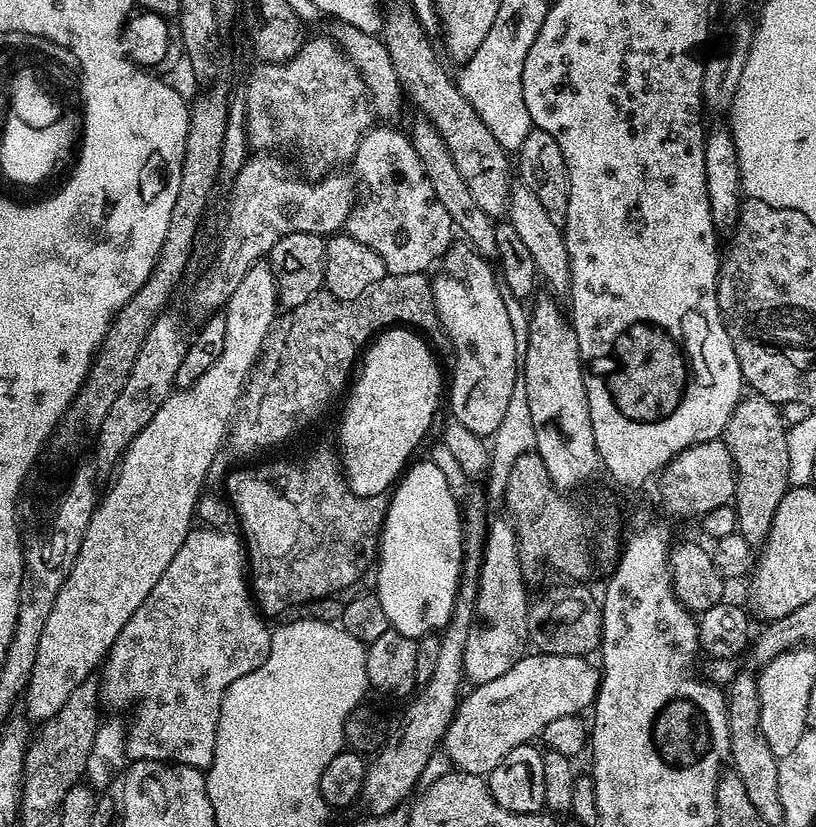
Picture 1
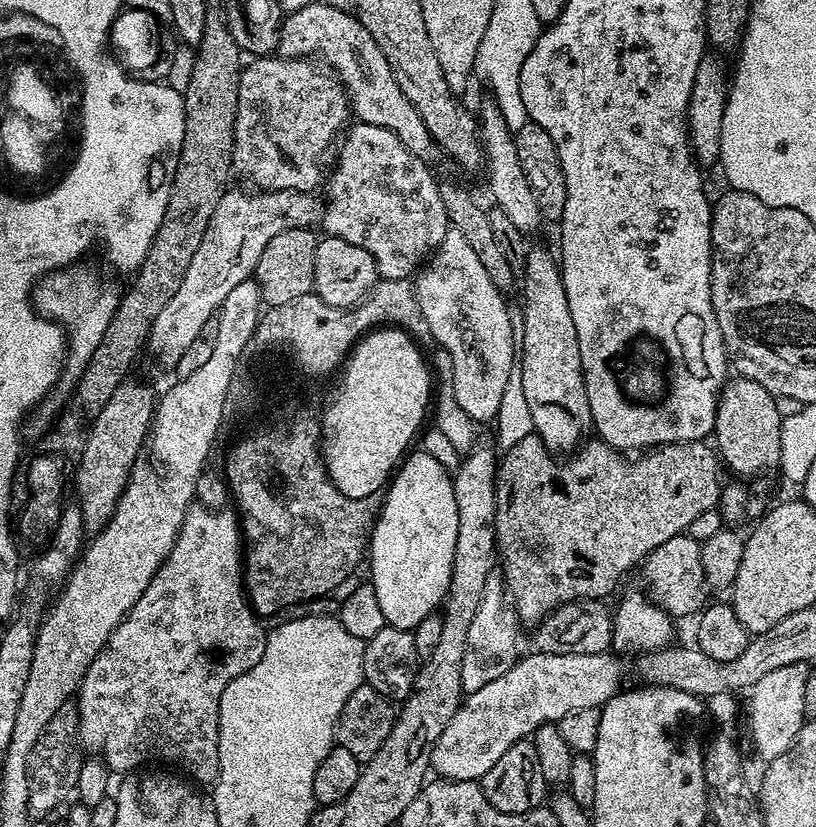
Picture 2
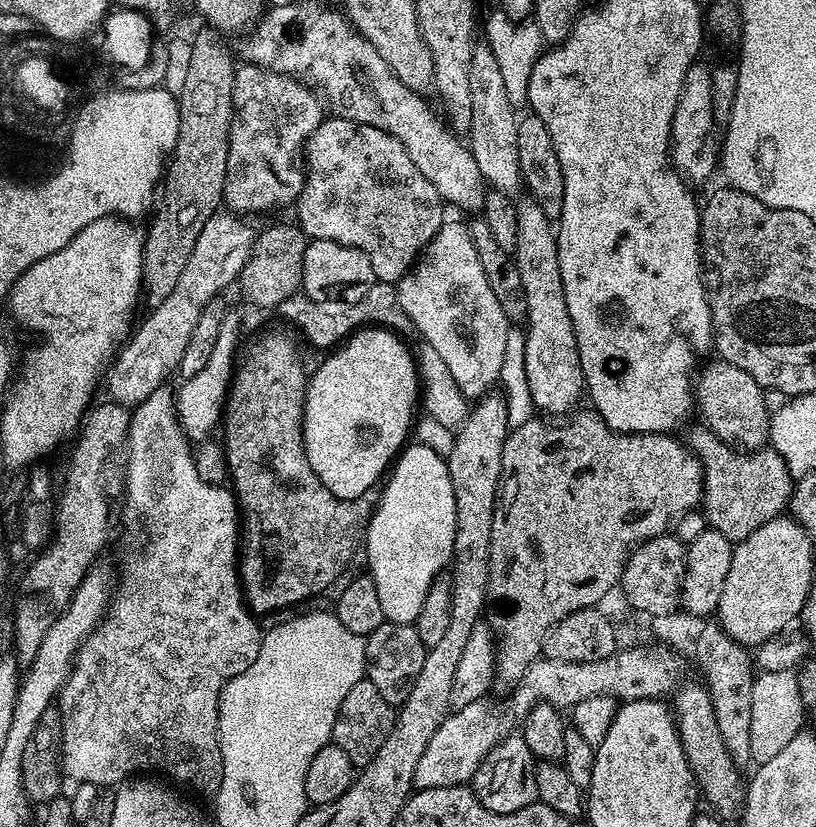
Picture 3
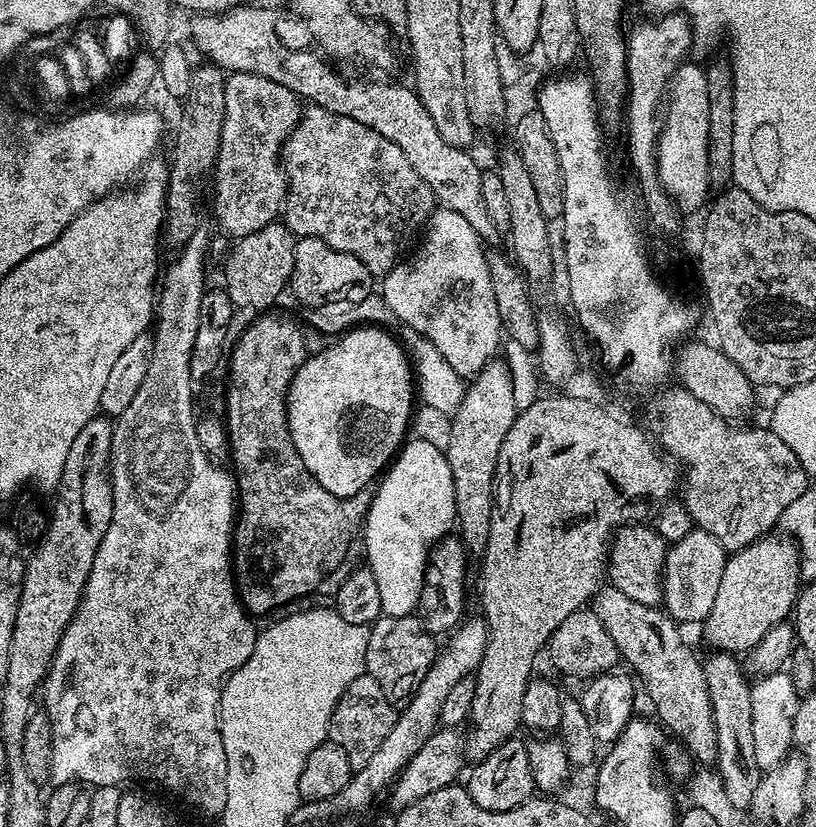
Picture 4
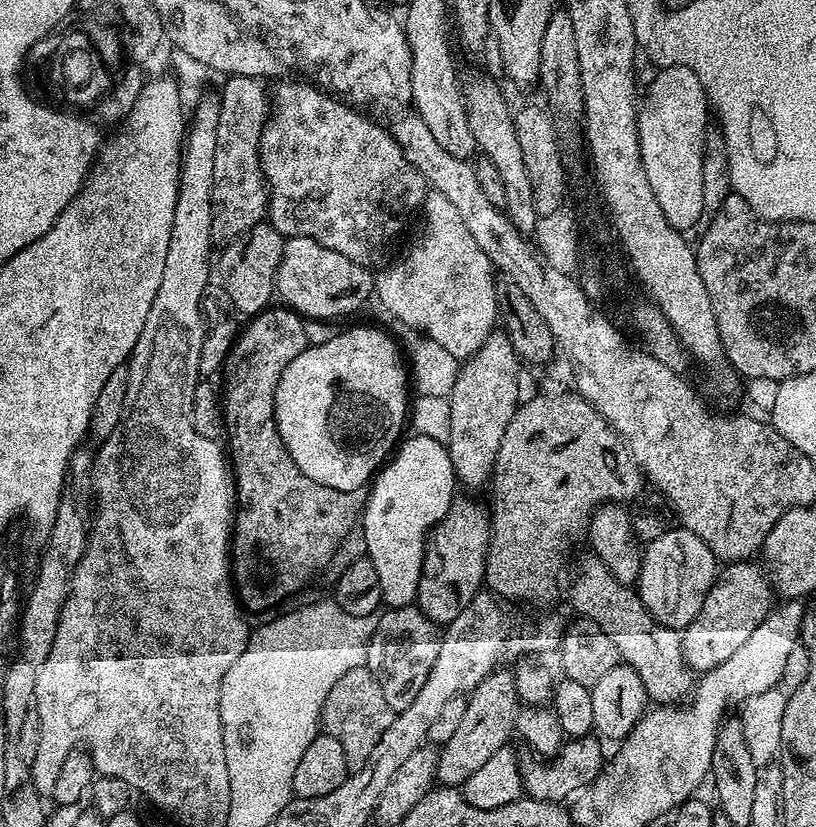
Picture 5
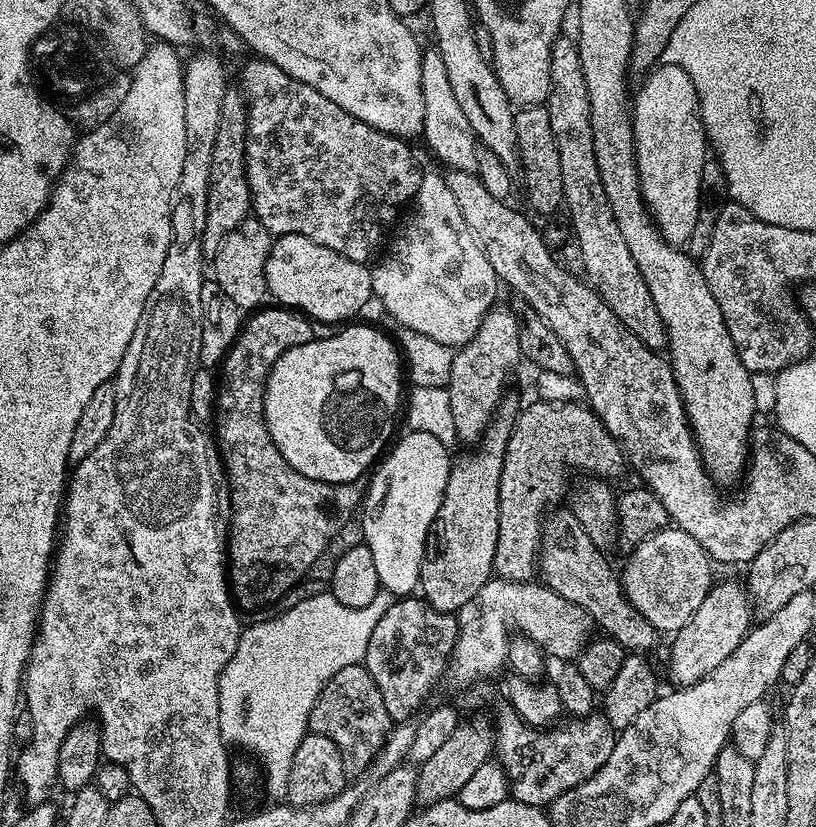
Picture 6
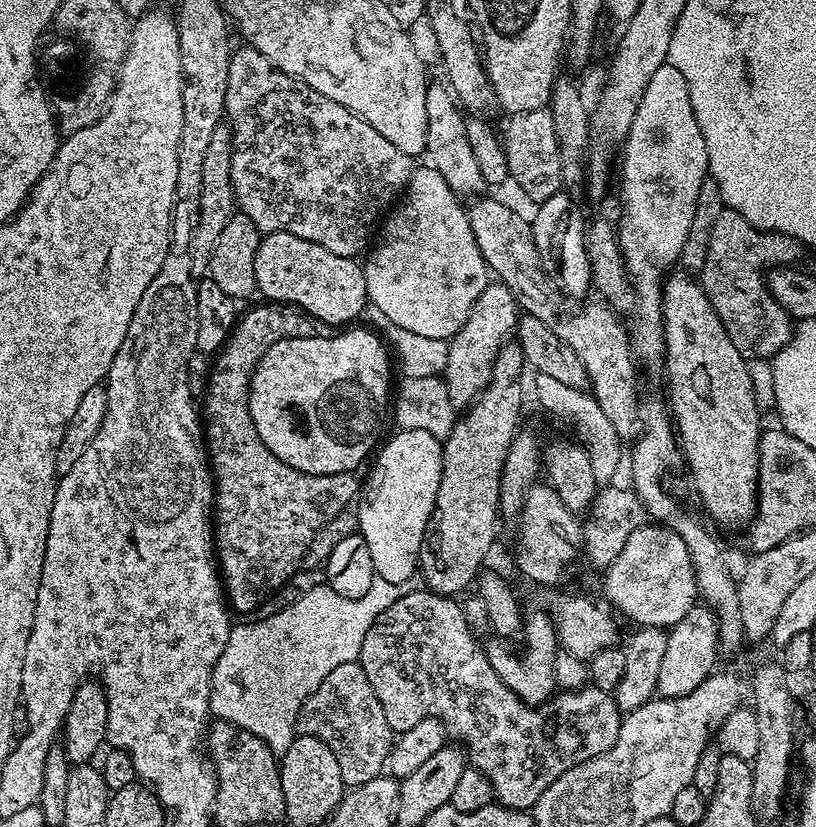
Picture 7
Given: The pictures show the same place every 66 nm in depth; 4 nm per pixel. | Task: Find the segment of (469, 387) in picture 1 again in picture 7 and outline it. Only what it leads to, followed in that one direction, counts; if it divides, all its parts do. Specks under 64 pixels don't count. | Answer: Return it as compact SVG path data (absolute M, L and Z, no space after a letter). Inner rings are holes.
M430 166L413 167L402 199L383 221L384 241L367 253L368 261L362 264L371 307L382 310L390 322L425 338L451 340L458 330L462 330L466 318L470 318L478 294L482 294L490 283L490 269L478 250L478 242L474 242L474 230L470 230L468 213L460 200L458 193L446 186L446 178L442 178L438 170Z

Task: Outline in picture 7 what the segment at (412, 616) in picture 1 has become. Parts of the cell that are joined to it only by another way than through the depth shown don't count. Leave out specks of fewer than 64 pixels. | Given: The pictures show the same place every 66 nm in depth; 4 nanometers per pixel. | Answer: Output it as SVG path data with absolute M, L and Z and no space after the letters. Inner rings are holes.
M400 430L395 434L397 436L389 440L387 437L375 453L376 465L366 484L368 500L359 501L358 532L366 538L366 546L370 546L370 562L374 562L377 577L400 585L418 572L418 557L428 531L428 519L432 517L438 498L444 449L441 441L426 430Z

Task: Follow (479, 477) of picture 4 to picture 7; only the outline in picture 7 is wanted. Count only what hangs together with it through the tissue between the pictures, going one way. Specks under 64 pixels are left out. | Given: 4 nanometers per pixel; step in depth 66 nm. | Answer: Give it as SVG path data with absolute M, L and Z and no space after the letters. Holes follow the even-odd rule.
M490 282L482 294L478 294L478 302L470 310L470 318L448 341L449 354L446 357L446 370L442 379L450 394L450 402L458 410L467 410L476 403L478 397L486 390L498 354L505 344L513 339L518 323L516 312L518 297L505 284Z

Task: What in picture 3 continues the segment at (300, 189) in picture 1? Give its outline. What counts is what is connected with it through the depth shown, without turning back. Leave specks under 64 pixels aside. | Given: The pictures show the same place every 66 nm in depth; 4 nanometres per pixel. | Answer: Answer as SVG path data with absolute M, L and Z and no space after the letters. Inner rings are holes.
M221 210L212 215L206 226L202 226L202 234L198 234L198 242L194 242L194 250L190 253L190 262L186 262L186 270L182 270L170 298L147 313L149 316L141 322L140 329L138 324L111 361L106 372L111 403L125 406L141 404L165 383L164 376L177 369L182 362L182 354L186 354L186 342L190 342L194 326L198 326L202 310L221 295L223 288L237 283L250 258L252 243L258 232L244 220L247 219L243 215Z

